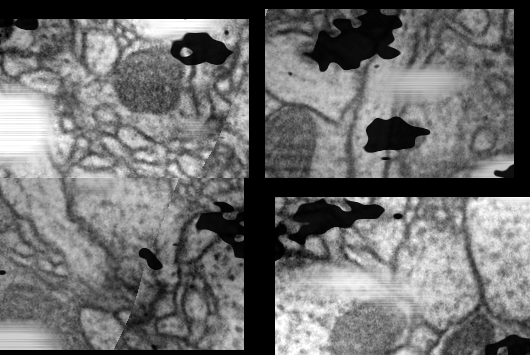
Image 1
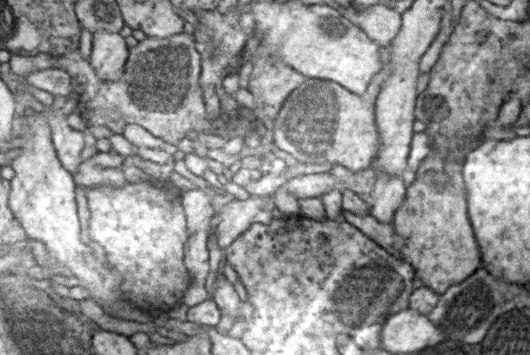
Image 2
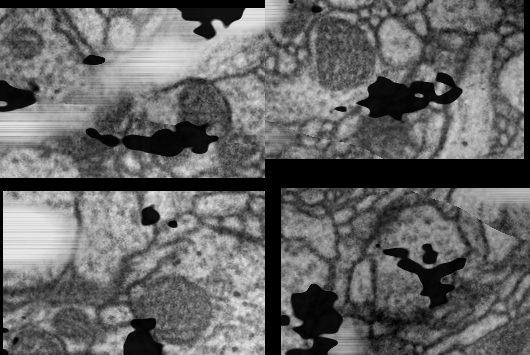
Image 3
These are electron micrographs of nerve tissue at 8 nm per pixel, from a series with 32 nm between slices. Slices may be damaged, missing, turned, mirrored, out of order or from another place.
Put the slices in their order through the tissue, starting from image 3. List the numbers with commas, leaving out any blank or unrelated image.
3, 2, 1

